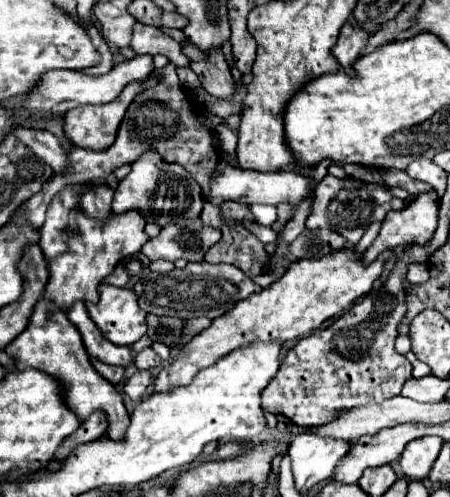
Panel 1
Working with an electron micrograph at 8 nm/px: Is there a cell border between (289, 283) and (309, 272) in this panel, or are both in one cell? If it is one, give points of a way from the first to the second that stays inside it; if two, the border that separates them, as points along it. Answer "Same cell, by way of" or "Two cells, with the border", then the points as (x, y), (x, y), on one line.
Same cell, by way of (299, 279)

